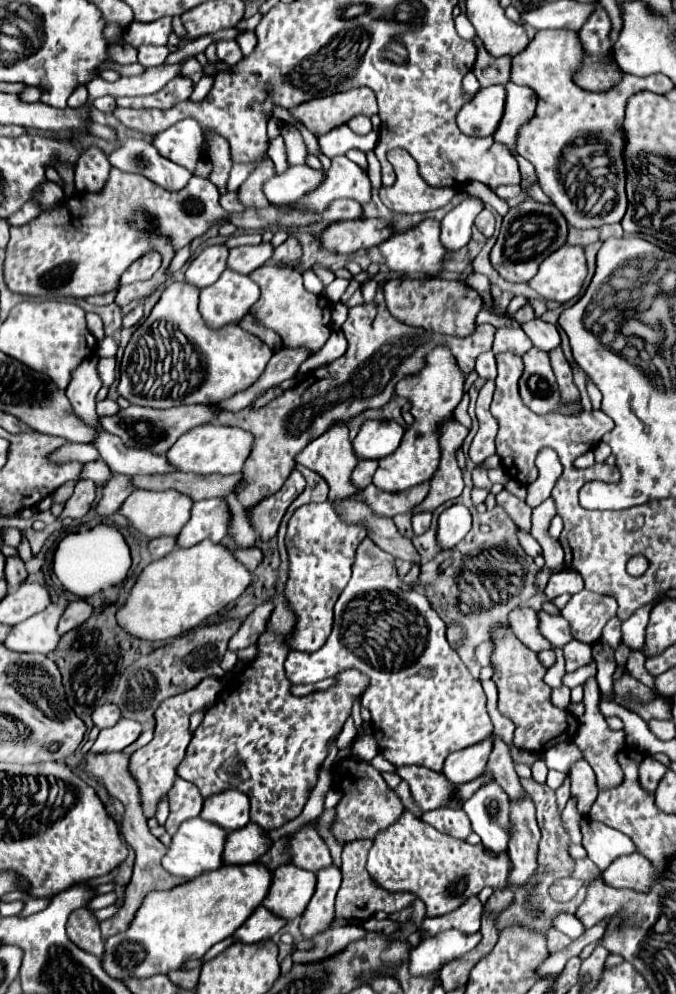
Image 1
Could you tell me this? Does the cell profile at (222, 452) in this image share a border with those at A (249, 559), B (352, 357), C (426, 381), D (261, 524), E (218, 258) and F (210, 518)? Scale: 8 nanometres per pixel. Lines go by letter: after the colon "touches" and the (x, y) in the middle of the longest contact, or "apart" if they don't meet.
A: apart
B: touches (243, 430)
C: apart
D: apart
E: apart
F: apart

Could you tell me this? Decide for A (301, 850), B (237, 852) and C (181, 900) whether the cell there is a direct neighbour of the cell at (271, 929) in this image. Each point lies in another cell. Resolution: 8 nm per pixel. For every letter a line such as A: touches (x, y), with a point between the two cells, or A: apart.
A: apart
B: apart
C: touches (245, 919)

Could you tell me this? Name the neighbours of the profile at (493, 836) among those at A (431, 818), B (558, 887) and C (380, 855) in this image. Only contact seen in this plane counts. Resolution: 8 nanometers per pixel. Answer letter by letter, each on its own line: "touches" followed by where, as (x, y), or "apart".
A: touches (467, 818)
B: apart
C: touches (492, 850)

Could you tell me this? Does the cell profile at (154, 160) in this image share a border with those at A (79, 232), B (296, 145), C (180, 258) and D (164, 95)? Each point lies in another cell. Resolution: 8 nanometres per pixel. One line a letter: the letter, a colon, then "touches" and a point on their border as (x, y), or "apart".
A: touches (151, 179)
B: apart
C: apart
D: apart

